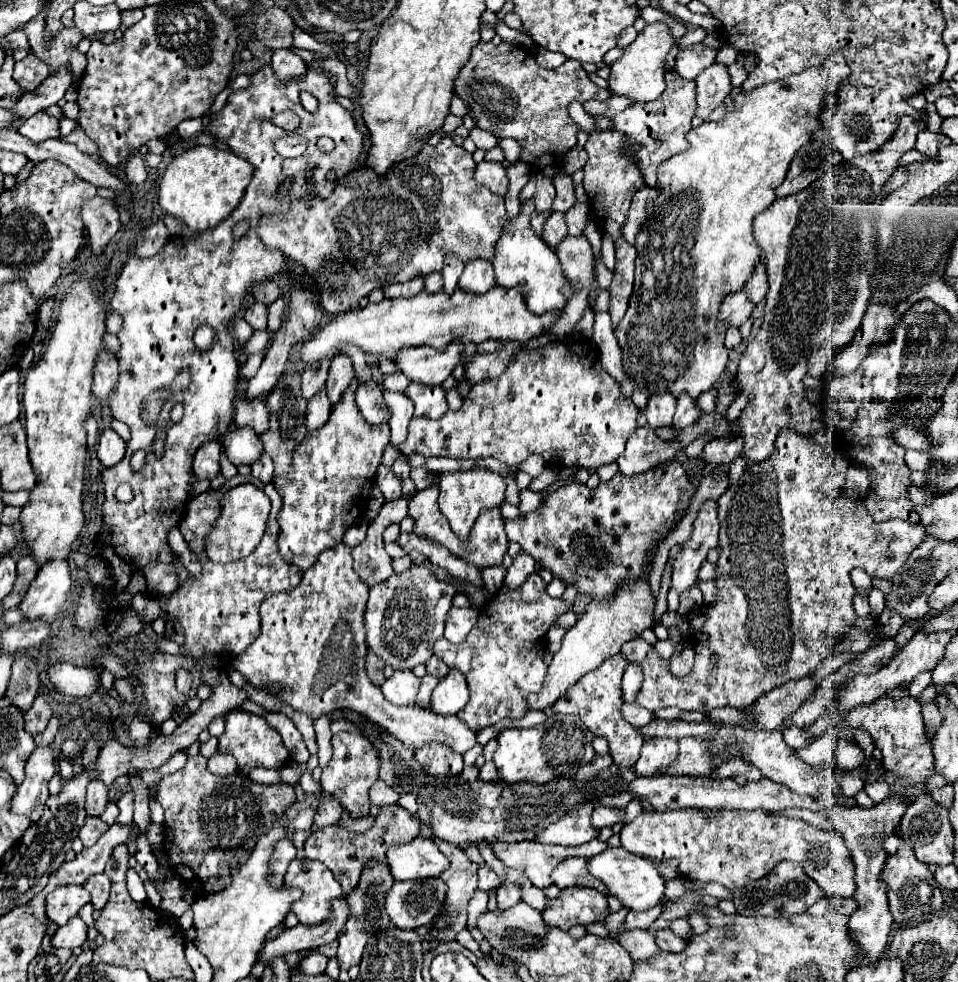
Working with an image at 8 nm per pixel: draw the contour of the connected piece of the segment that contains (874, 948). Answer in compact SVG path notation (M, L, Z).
M892 793L884 803L876 805L872 809L834 807L828 811L834 829L844 837L846 847L850 849L850 855L856 865L856 887L858 889L854 893L854 899L858 901L858 909L848 919L848 933L852 935L852 939L860 947L860 951L864 953L866 961L876 961L882 957L886 943L888 943L888 933L890 933L890 927L894 921L890 915L890 909L888 909L886 889L884 889L884 885L880 885L880 869L884 867L884 861L888 857L888 853L882 849L882 841L886 835L894 833L906 807L908 807L906 799L898 793Z

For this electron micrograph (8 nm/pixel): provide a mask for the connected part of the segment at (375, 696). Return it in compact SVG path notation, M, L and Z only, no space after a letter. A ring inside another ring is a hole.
M338 543L322 551L296 589L266 597L260 607L262 633L240 657L234 659L232 667L254 687L270 683L284 685L278 699L308 713L312 719L348 707L384 727L412 751L426 743L442 743L464 755L476 745L476 735L464 725L464 721L456 715L436 715L430 709L392 705L386 701L380 687L370 683L364 671L364 657L368 651L364 641L366 599L368 587L352 569L352 549Z

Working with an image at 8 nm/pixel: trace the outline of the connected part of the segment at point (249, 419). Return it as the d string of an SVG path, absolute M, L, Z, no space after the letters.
M240 399L234 405L234 425L236 427L252 427L258 435L268 431L268 407L262 399L244 401Z

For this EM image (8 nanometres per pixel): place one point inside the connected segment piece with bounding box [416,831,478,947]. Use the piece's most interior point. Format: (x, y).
(461, 877)

